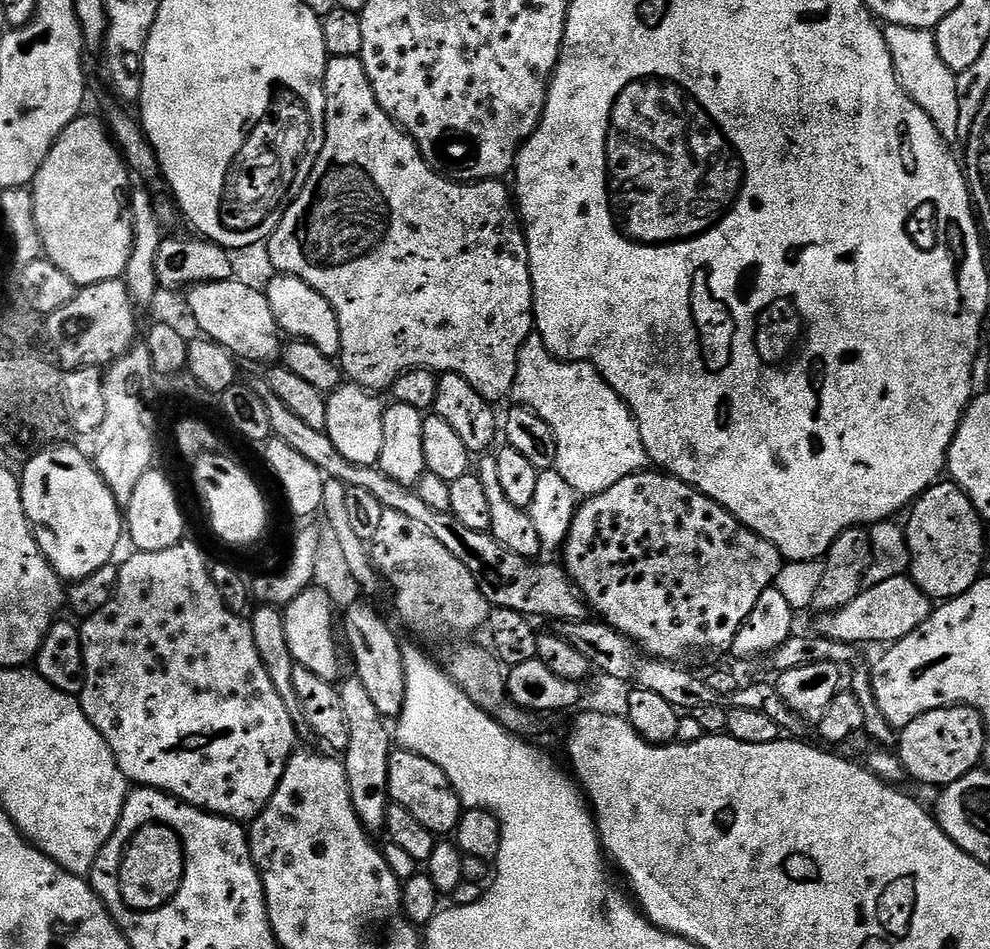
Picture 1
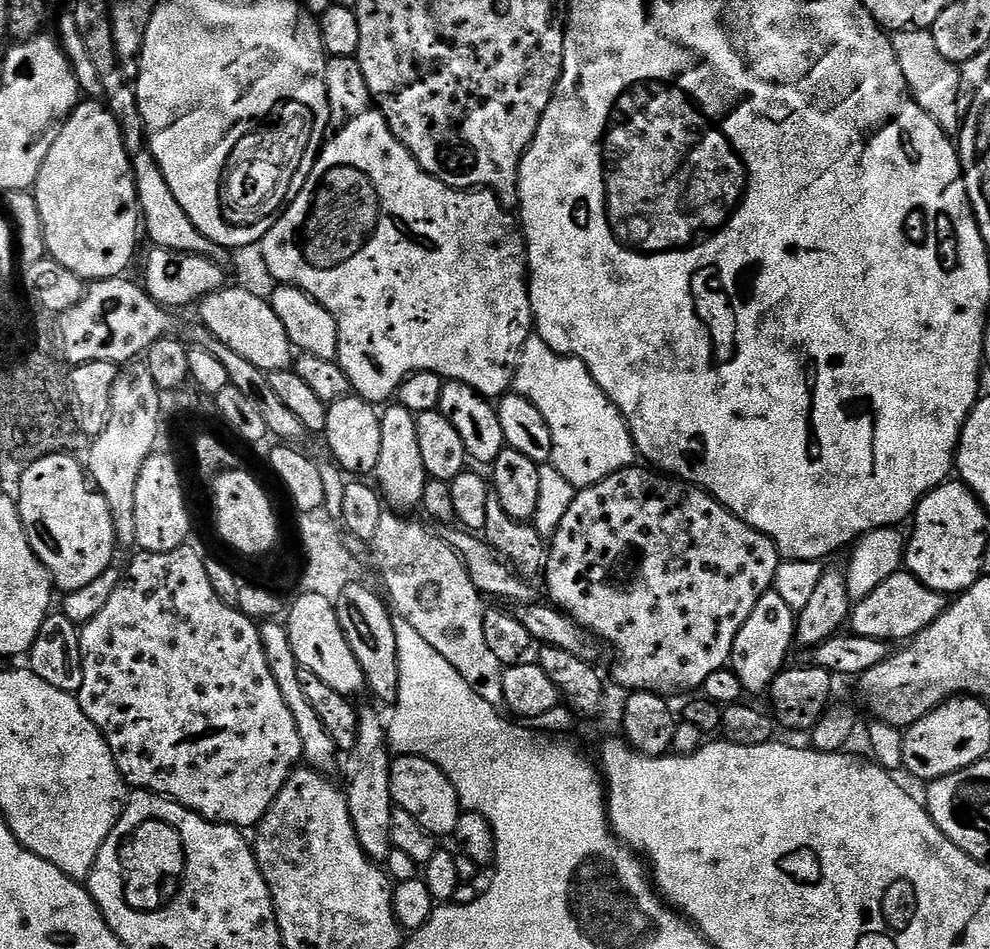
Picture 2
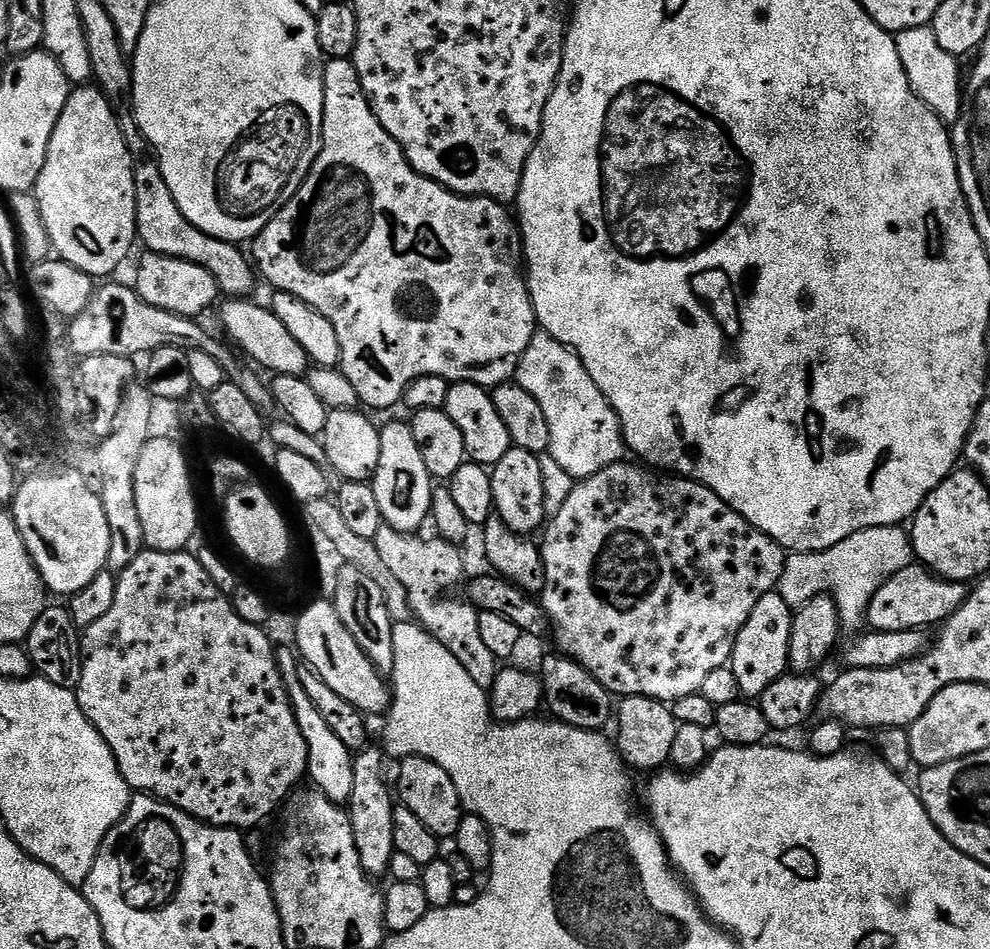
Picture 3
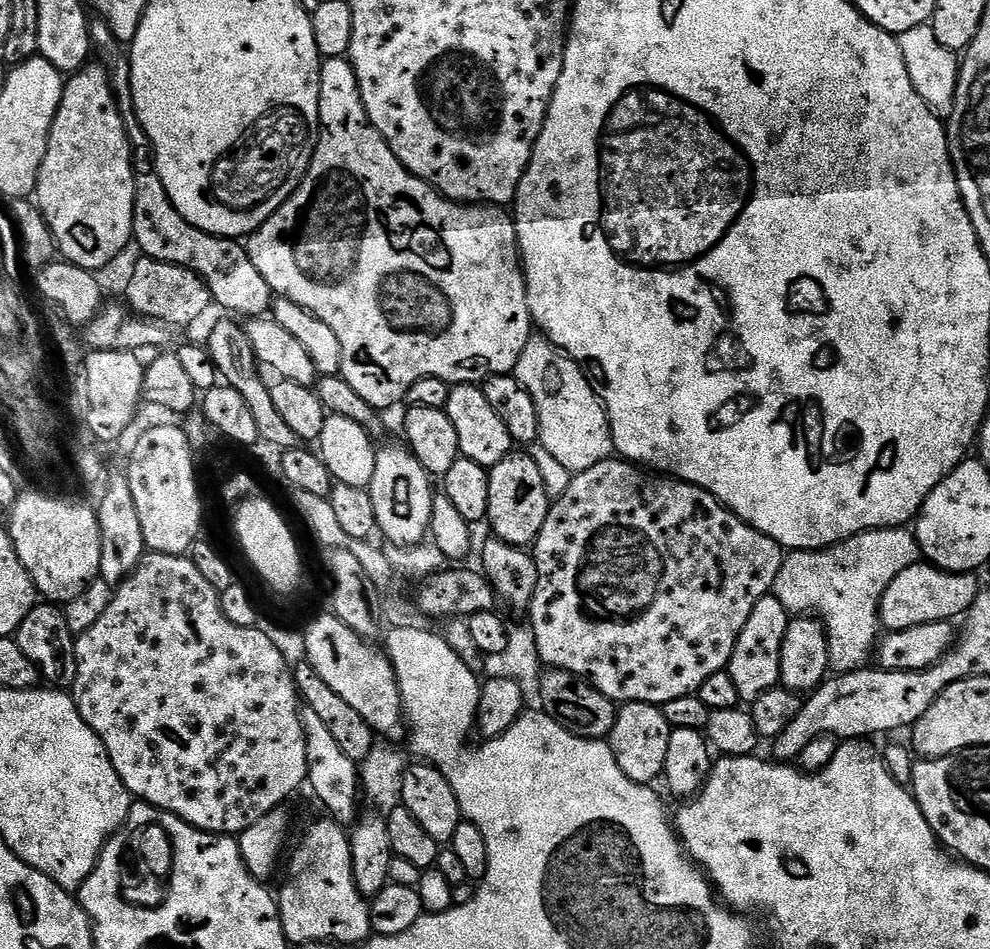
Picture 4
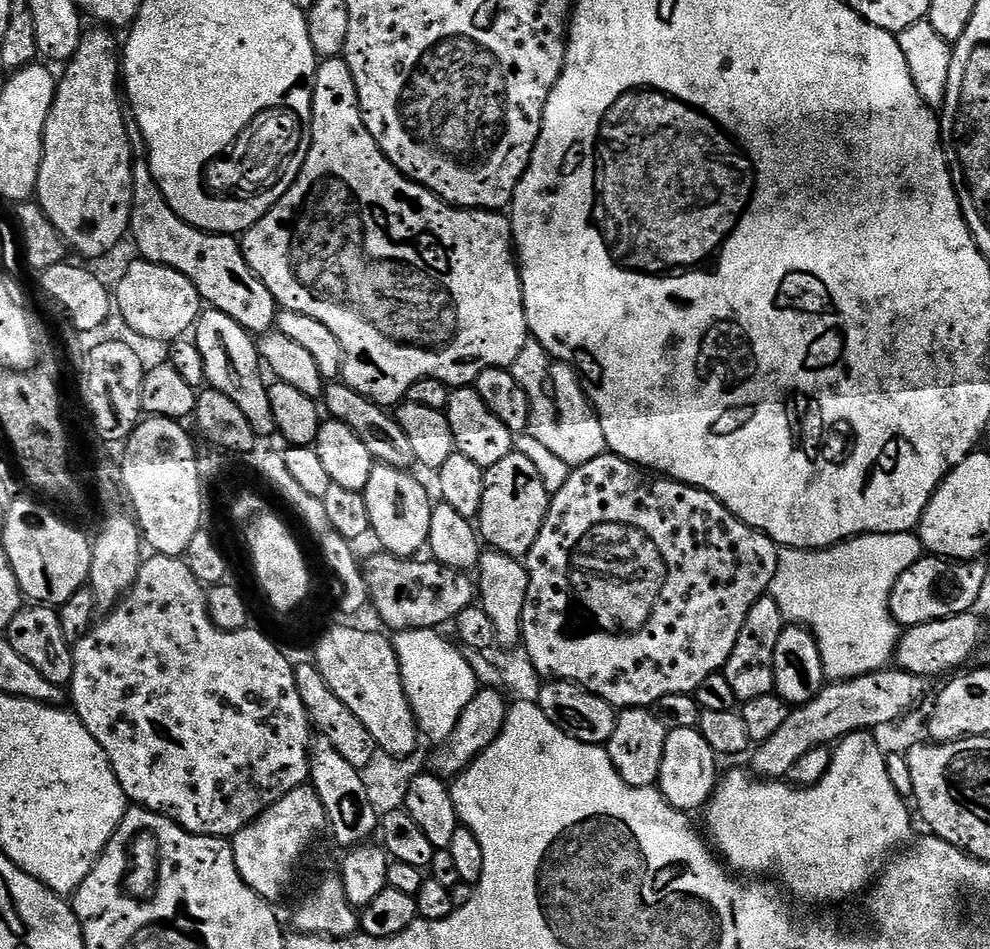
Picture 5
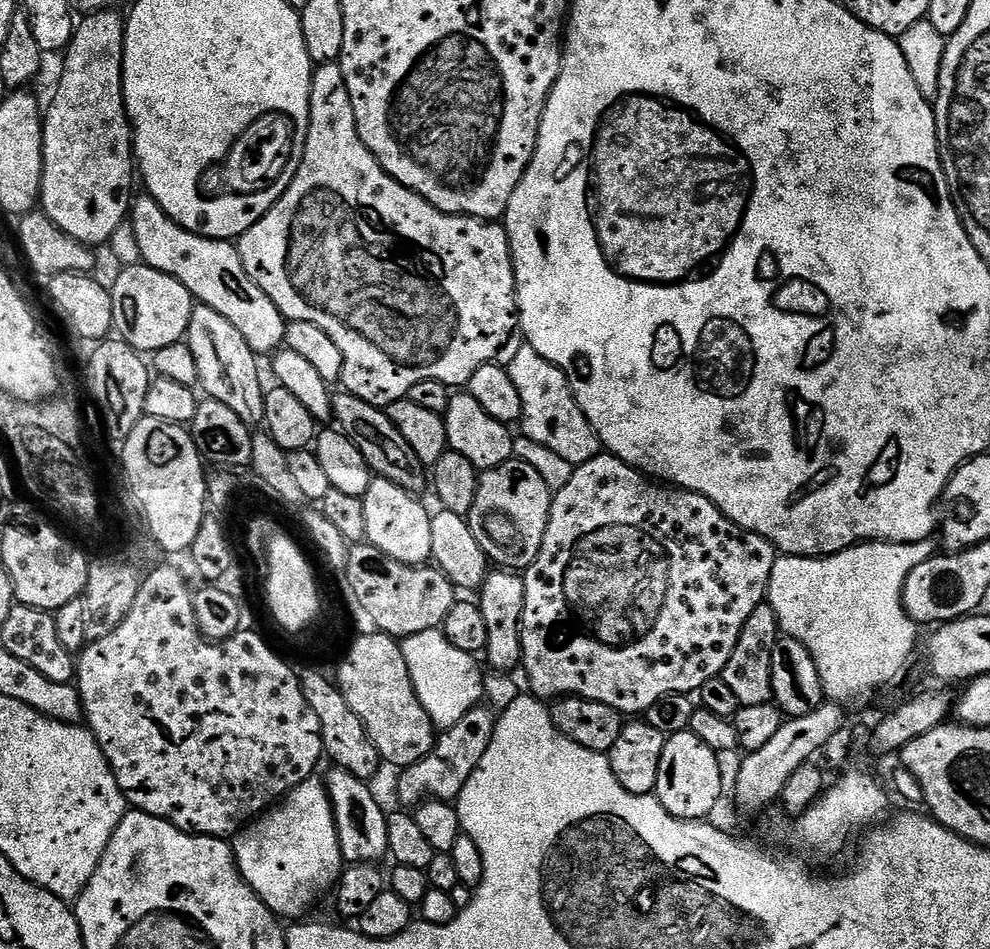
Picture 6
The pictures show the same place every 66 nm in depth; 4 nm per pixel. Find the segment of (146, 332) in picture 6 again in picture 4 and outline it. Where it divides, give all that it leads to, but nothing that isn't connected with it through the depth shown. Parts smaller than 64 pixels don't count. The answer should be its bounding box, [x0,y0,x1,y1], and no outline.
[126,258,213,326]

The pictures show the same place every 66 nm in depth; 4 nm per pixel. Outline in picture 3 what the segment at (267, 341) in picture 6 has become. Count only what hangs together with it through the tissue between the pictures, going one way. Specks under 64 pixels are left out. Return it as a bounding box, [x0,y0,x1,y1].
[134,158,258,298]

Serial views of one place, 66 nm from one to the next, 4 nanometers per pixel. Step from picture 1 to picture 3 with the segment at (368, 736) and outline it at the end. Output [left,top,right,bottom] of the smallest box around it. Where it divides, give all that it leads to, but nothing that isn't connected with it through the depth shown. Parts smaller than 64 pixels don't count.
[346,747,397,878]

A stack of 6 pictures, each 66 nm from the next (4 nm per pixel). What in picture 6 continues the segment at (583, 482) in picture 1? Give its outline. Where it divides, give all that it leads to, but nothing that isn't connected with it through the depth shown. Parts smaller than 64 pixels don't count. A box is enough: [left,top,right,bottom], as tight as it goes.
[506,342,601,466]

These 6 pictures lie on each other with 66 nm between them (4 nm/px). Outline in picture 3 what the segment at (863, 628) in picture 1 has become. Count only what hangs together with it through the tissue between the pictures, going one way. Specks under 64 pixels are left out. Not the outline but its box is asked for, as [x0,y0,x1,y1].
[867,566,969,632]

